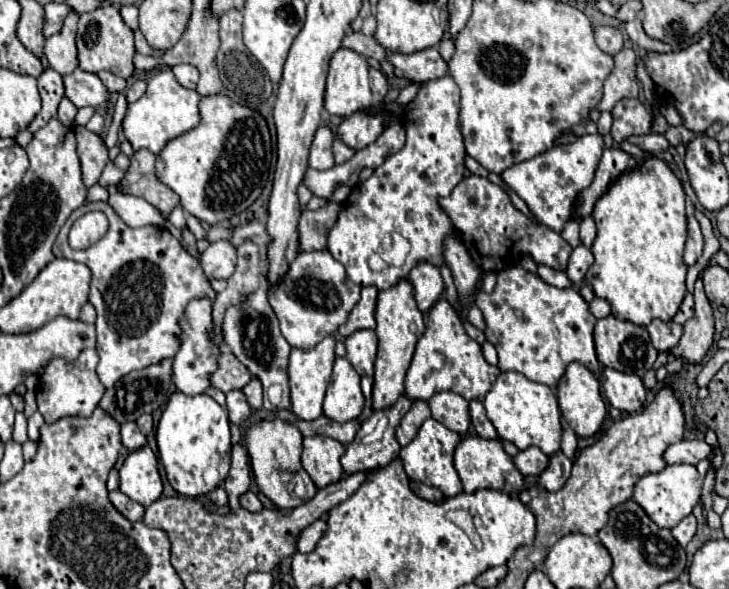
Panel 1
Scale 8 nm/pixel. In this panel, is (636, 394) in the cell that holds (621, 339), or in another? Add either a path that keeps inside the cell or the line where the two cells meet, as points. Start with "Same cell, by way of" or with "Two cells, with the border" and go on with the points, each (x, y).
Two cells, with the border (602, 367), (614, 368), (614, 370), (619, 370), (620, 372), (625, 372), (626, 374), (636, 374), (636, 376), (639, 376), (642, 379)

